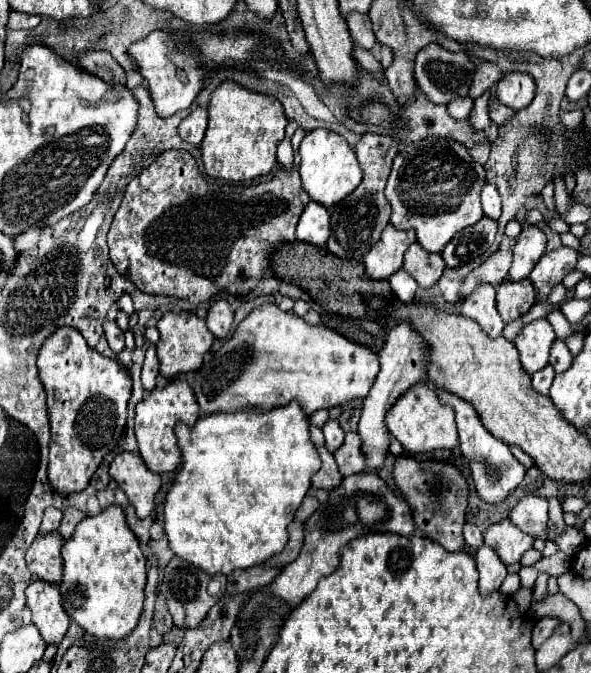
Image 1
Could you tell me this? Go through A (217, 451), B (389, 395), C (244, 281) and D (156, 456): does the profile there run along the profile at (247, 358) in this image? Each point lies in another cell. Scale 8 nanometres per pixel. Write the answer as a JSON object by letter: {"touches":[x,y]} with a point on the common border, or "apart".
{"A":{"touches":[260,411]},"B":{"touches":[375,377]},"C":"apart","D":{"touches":[195,399]}}

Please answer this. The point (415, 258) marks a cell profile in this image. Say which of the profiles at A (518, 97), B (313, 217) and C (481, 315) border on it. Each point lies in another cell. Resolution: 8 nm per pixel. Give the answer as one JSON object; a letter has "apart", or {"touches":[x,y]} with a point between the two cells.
{"A":"apart","B":"apart","C":"apart"}

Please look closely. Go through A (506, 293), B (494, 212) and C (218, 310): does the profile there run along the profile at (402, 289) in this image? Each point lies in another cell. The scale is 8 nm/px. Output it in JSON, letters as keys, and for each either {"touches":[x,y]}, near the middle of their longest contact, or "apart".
{"A":"apart","B":"apart","C":"apart"}

